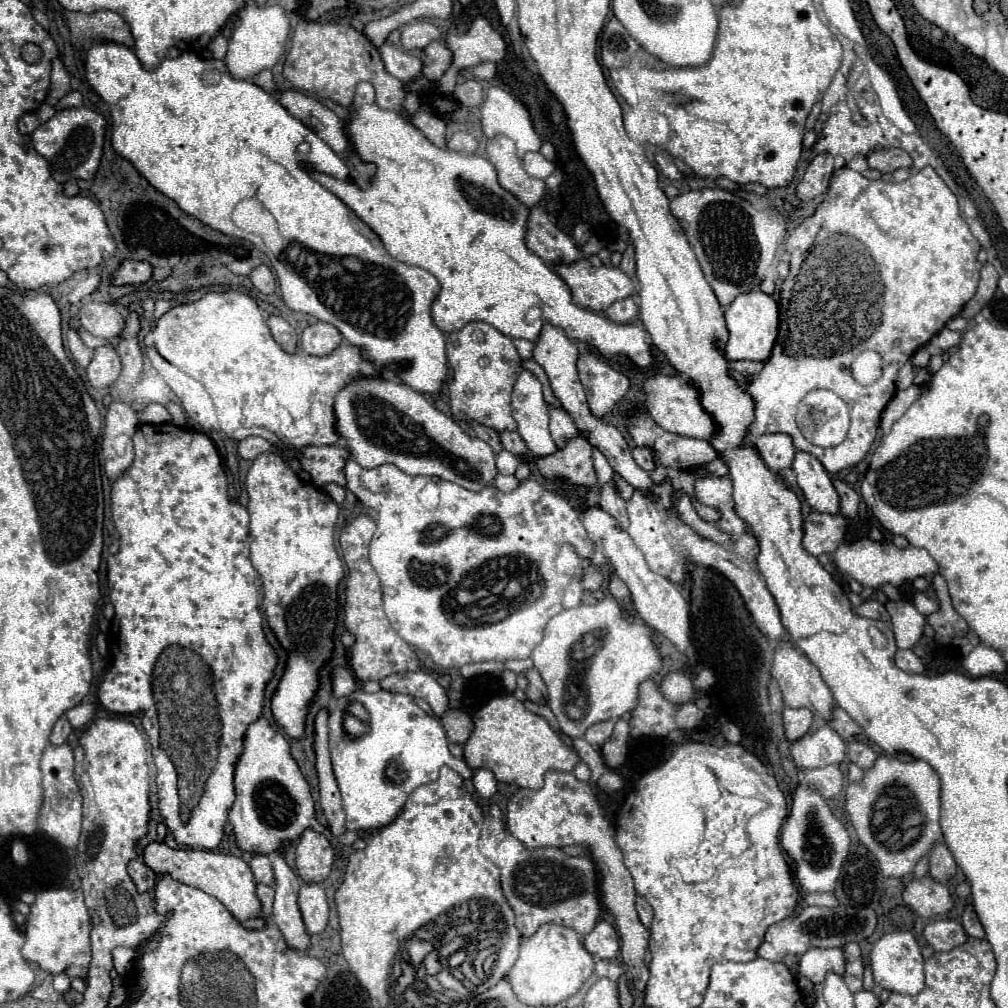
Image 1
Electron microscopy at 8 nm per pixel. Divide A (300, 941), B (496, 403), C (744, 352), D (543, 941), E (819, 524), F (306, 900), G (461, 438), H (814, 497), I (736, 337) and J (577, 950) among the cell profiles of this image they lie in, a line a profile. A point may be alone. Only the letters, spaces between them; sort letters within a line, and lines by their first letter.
A
B
C I
D J
E
F
G
H

